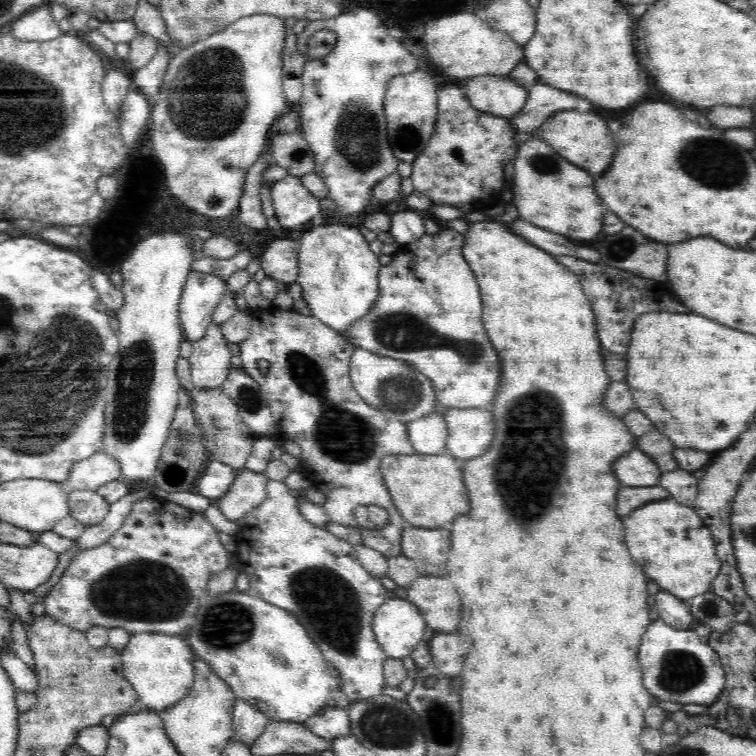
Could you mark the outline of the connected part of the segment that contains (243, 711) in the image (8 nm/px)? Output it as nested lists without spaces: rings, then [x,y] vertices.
[[[237,699],[232,710],[232,726],[234,736],[232,740],[251,745],[268,726],[269,718],[262,714],[249,702]]]

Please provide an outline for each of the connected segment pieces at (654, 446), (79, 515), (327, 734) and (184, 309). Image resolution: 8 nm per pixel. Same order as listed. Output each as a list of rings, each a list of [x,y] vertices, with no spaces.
[[[652,430],[644,436],[636,438],[636,447],[647,454],[660,469],[660,473],[673,472],[679,468],[673,457],[673,442],[666,438],[661,432]]]
[[[92,491],[68,492],[69,515],[84,524],[94,525],[102,522],[109,511],[109,502]]]
[[[326,706],[304,722],[314,734],[326,739],[351,734],[349,711]]]
[[[200,271],[188,274],[179,304],[179,315],[184,340],[202,341],[212,313],[227,292],[227,281],[219,276]]]

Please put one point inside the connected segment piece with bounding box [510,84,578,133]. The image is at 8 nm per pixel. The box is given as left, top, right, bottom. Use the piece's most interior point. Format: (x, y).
(543, 100)

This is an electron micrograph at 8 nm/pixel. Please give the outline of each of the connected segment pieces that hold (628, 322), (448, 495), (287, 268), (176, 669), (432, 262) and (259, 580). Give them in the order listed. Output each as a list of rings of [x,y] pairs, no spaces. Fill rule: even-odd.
[[[556,254],[554,257],[580,279],[584,294],[589,299],[597,320],[597,336],[600,347],[612,354],[627,355],[634,323],[641,314],[646,314],[646,312],[680,312],[680,314],[690,312],[690,308],[686,308],[678,302],[679,298],[670,296],[663,281],[642,278],[626,270],[603,263],[590,263],[575,256],[566,256],[565,254],[558,256]]]
[[[448,452],[442,454],[390,454],[381,460],[381,474],[394,506],[405,521],[416,528],[448,527],[448,522],[470,512],[463,484],[462,462]]]
[[[284,237],[273,240],[261,256],[261,268],[268,277],[275,278],[284,287],[297,282],[299,241]]]
[[[162,631],[142,632],[132,635],[120,653],[124,678],[136,691],[138,705],[162,712],[188,694],[195,677],[193,660],[196,658],[180,636]]]
[[[452,229],[441,230],[438,234],[426,234],[424,233],[418,240],[411,242],[410,244],[402,244],[397,252],[393,254],[393,258],[389,265],[381,266],[379,272],[379,294],[374,306],[364,318],[358,318],[358,321],[354,322],[344,336],[348,342],[354,345],[356,348],[362,348],[369,352],[392,358],[395,360],[402,360],[412,365],[418,372],[424,374],[434,386],[436,391],[437,402],[456,409],[485,409],[492,408],[492,404],[495,402],[496,394],[498,392],[498,386],[500,386],[500,360],[498,360],[498,354],[496,350],[492,348],[488,336],[486,336],[486,330],[482,326],[482,300],[480,300],[480,288],[474,280],[474,274],[472,269],[468,268],[468,263],[462,254],[462,247],[465,244],[465,238],[462,233],[456,232]]]
[[[272,479],[266,486],[266,498],[245,516],[245,526],[235,537],[236,565],[249,576],[249,592],[262,600],[291,612],[298,623],[306,626],[306,632],[322,651],[323,657],[338,671],[340,689],[348,700],[360,701],[382,695],[385,688],[383,671],[387,654],[376,640],[373,618],[378,607],[386,601],[388,592],[378,577],[371,576],[358,561],[354,547],[332,535],[325,528],[310,524],[297,507],[297,499],[290,494],[286,484]]]

